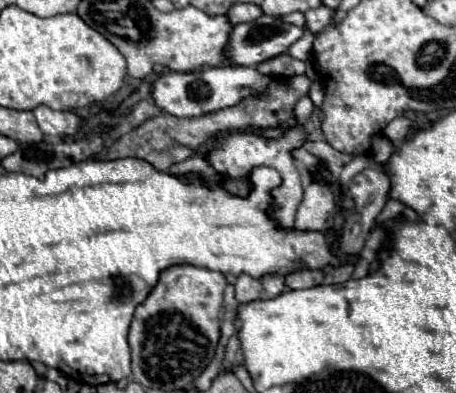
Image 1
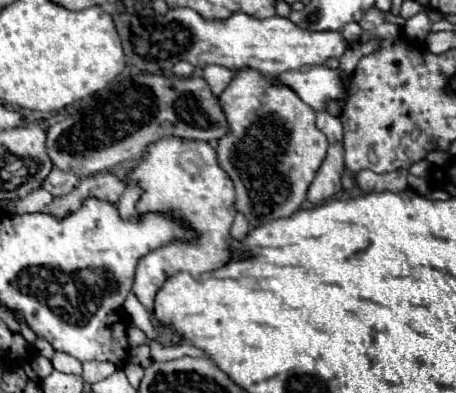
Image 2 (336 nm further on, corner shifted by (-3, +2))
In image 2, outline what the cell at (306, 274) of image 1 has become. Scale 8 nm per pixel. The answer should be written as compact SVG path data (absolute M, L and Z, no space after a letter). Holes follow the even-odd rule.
M334 143L328 147L326 159L308 187L308 201L312 205L320 205L326 199L332 199L342 189L340 183L342 173L344 173L344 147L342 143Z

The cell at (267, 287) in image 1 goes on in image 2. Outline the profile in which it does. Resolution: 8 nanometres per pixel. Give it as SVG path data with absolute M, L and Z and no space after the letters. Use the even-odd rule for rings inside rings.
M248 67L234 73L220 103L232 133L218 141L216 153L236 185L236 209L246 215L252 227L298 211L330 145L316 127L316 111L276 77L268 79Z

